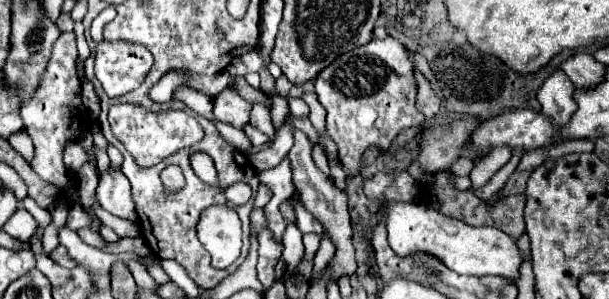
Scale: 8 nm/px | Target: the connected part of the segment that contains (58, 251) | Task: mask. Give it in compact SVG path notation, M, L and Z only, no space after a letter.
M60 244L58 248L54 248L54 250L52 250L50 258L52 258L56 264L60 264L60 266L64 266L64 268L70 268L70 270L76 266L76 262L70 258L68 250L66 250L62 244Z

